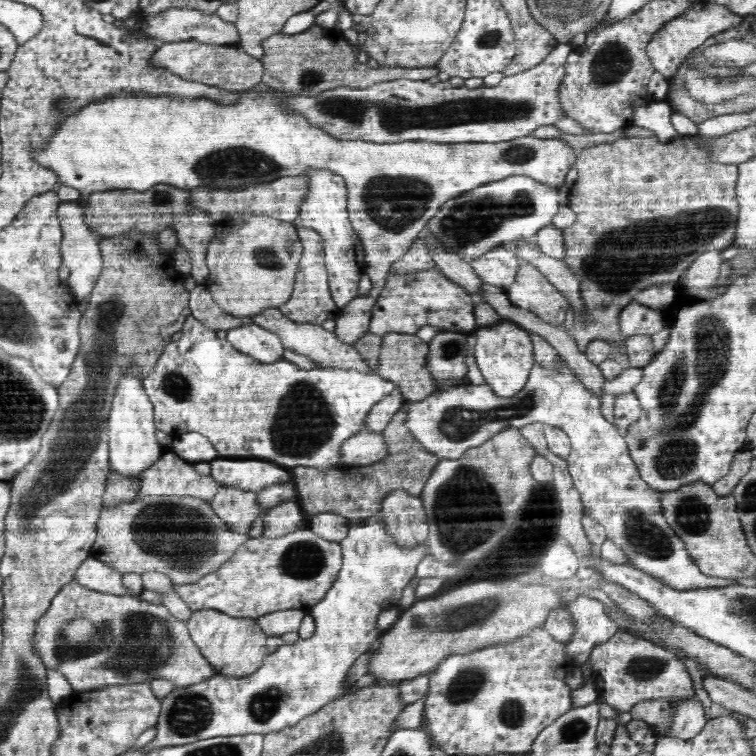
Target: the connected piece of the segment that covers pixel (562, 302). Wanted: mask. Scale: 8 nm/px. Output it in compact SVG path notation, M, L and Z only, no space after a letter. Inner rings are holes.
M534 265L520 266L515 282L505 291L514 306L536 314L544 322L560 326L564 321L568 299Z

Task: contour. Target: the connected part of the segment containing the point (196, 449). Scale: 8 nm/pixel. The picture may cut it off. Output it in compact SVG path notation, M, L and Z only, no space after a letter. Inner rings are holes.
M186 432L180 438L173 439L169 450L187 463L211 461L219 458L214 445L199 432Z

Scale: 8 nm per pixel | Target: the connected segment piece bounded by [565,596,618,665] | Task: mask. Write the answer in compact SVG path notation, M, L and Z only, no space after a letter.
M585 596L570 602L566 610L576 622L576 633L565 643L566 654L574 659L574 663L582 665L588 661L596 644L602 644L618 633L618 626L601 612L601 604L597 600L589 600Z

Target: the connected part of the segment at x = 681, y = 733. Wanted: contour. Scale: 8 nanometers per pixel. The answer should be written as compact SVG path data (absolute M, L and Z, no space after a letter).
M694 698L686 699L674 706L669 723L670 730L666 732L668 738L680 738L681 740L694 738L702 732L707 723L706 710L700 701Z

